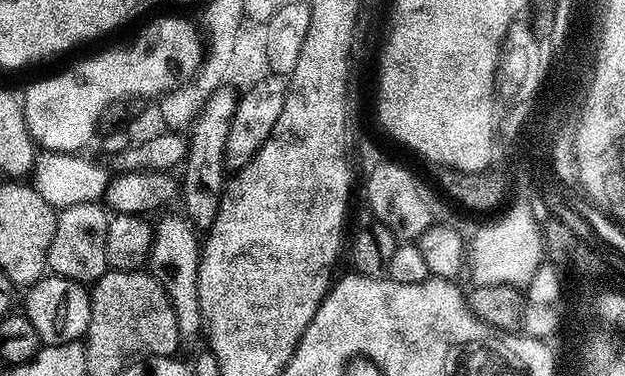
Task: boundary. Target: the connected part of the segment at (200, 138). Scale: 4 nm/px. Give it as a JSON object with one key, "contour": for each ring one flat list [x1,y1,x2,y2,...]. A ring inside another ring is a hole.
{"contour":[[233,88,218,89,208,99,187,133,186,162,183,167,183,203,187,209,183,213,190,224,203,231,210,230,218,219,220,200,227,183,225,155,232,140,233,121,236,119,240,100,240,94]]}

